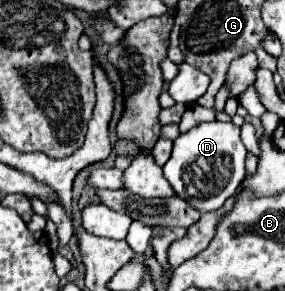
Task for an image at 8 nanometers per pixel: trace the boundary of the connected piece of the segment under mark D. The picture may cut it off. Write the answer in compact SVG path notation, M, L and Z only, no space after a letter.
M202 122L174 140L170 160L164 164L164 176L174 188L176 196L186 200L200 212L218 210L230 198L246 176L244 158L246 148L240 140L240 128L232 122Z

